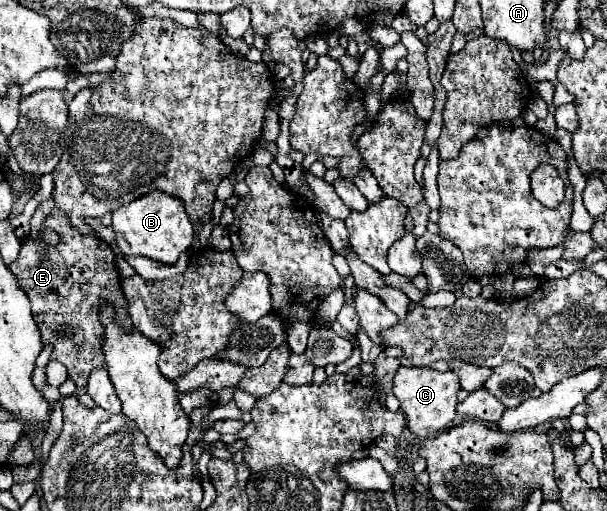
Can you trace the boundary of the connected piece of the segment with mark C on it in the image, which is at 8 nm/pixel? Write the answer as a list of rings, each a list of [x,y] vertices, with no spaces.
[[[399,366],[393,378],[393,394],[401,402],[401,412],[407,418],[407,426],[413,434],[421,438],[429,438],[447,428],[457,416],[457,392],[459,378],[455,372],[437,372],[433,368],[417,368],[417,366]]]

